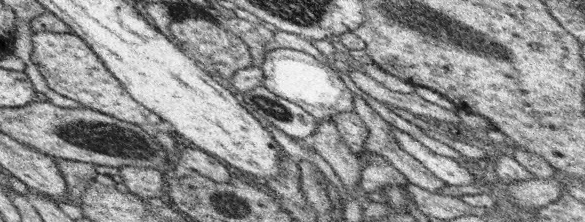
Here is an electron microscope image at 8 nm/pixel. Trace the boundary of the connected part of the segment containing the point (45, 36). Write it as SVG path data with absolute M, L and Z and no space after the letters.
M42 30L41 32L33 32L31 39L34 45L32 63L39 67L48 86L56 93L78 101L84 108L104 113L120 121L136 125L146 125L146 123L165 125L156 113L140 105L128 94L120 81L112 75L98 55L80 36L72 32L55 33Z

